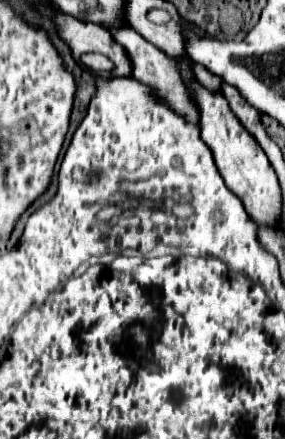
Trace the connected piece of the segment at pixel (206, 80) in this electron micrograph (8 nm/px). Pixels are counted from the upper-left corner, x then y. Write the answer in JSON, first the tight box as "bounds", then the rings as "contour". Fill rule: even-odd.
{"bounds":[193,64,222,92],"contour":[[[195,64],[193,70],[197,80],[204,87],[208,88],[210,92],[220,92],[220,86],[222,86],[220,76],[208,72],[208,70],[206,70],[206,68],[201,64]]]}

